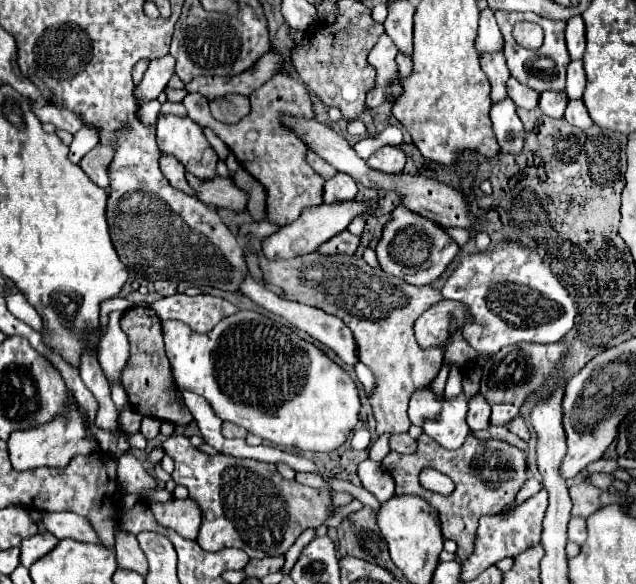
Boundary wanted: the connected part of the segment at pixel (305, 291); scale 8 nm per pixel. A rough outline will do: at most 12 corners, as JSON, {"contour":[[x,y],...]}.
{"contour":[[359,256],[267,260],[263,276],[341,318],[375,374],[375,432],[407,404],[443,366],[415,342],[439,290]]}

